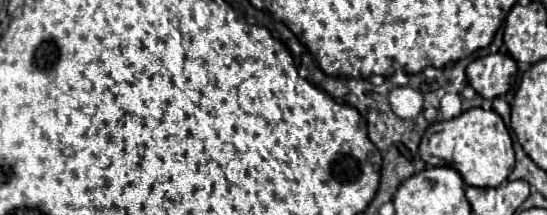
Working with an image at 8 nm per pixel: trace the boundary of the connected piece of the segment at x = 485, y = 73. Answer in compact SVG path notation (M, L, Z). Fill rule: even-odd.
M504 53L480 57L466 67L468 83L484 99L504 95L510 89L510 83L516 73L518 73L516 61Z

